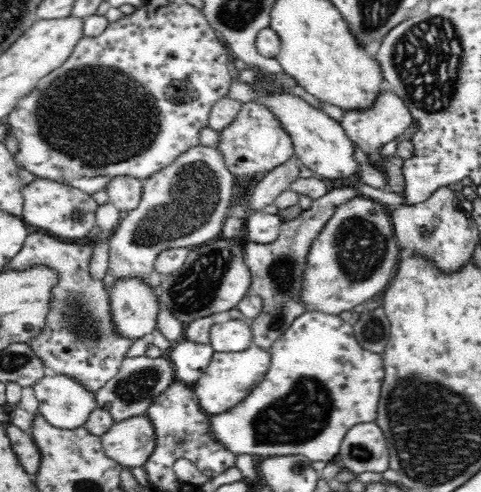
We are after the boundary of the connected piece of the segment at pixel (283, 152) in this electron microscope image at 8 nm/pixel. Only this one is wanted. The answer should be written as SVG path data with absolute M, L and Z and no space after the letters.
M254 101L241 104L241 110L236 119L218 131L216 147L222 153L224 165L233 175L235 183L243 178L257 183L266 174L270 174L272 169L295 156L294 147L284 127L266 106Z

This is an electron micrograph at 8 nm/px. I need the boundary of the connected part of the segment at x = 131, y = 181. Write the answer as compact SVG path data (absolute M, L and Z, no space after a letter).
M126 175L115 177L106 186L105 192L109 196L109 202L116 206L118 210L128 212L134 210L140 202L143 182L138 178L127 177Z

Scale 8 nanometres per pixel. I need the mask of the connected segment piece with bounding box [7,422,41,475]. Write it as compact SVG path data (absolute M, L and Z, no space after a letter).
M10 422L7 426L7 435L10 437L13 451L16 453L25 471L29 475L37 474L41 465L41 452L31 433L21 430Z

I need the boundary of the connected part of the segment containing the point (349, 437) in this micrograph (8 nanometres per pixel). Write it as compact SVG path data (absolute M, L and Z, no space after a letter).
M376 421L354 425L347 430L338 454L337 463L356 474L386 472L389 448L385 434Z

